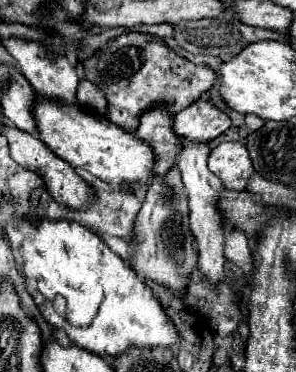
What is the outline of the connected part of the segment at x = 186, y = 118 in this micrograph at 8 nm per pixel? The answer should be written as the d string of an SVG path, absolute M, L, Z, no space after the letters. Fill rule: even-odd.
M198 99L174 115L174 131L188 141L212 141L230 127L230 117L208 99Z

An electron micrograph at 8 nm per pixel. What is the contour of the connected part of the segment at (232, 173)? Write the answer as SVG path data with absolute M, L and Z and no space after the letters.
M240 141L220 143L218 147L214 147L208 159L208 167L214 175L222 179L224 187L234 191L244 191L248 179L254 173L246 145Z

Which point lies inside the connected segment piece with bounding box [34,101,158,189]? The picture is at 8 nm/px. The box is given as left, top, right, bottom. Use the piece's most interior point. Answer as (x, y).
(87, 141)

